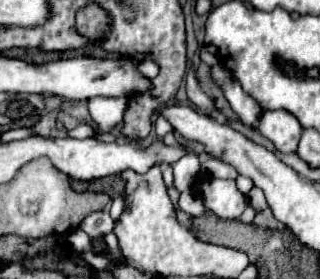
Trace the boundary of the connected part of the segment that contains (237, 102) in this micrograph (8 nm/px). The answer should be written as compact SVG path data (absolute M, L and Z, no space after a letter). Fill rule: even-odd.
M222 64L212 66L212 78L220 84L220 88L224 90L232 110L236 112L236 116L240 118L240 122L244 126L254 128L258 124L258 116L262 114L262 108L258 106L258 102L254 98L250 98L242 86L238 84L238 80L234 80L234 76L230 76L230 70Z

